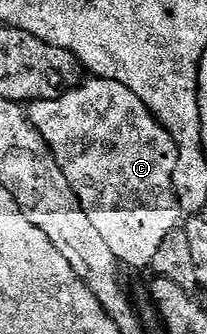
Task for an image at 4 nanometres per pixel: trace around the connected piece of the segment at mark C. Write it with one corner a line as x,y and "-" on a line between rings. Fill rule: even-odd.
108,77
85,80
77,89
58,99
31,102
27,110
34,127
42,139
46,139
54,159
58,159
62,175
66,175
70,187
74,187
82,211
86,211
90,224
97,229
98,235
102,235
110,251
114,251
121,266
147,270
158,247
162,247
162,239
182,225
178,195
174,191
174,167
178,167
180,149
166,127
162,127
150,106
142,103
130,87

